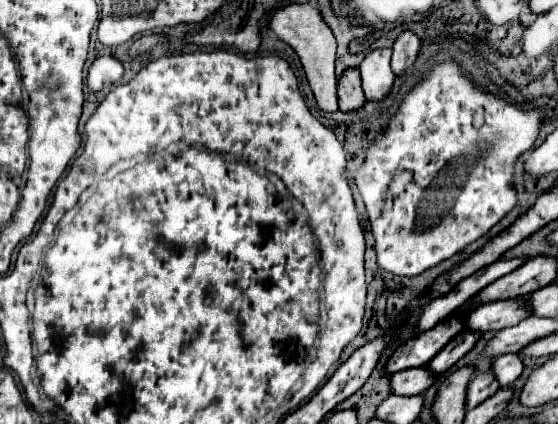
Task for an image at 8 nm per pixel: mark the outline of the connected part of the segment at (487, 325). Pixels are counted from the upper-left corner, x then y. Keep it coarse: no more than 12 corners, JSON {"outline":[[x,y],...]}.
{"outline":[[528,295],[472,309],[466,329],[500,331],[530,315]]}

